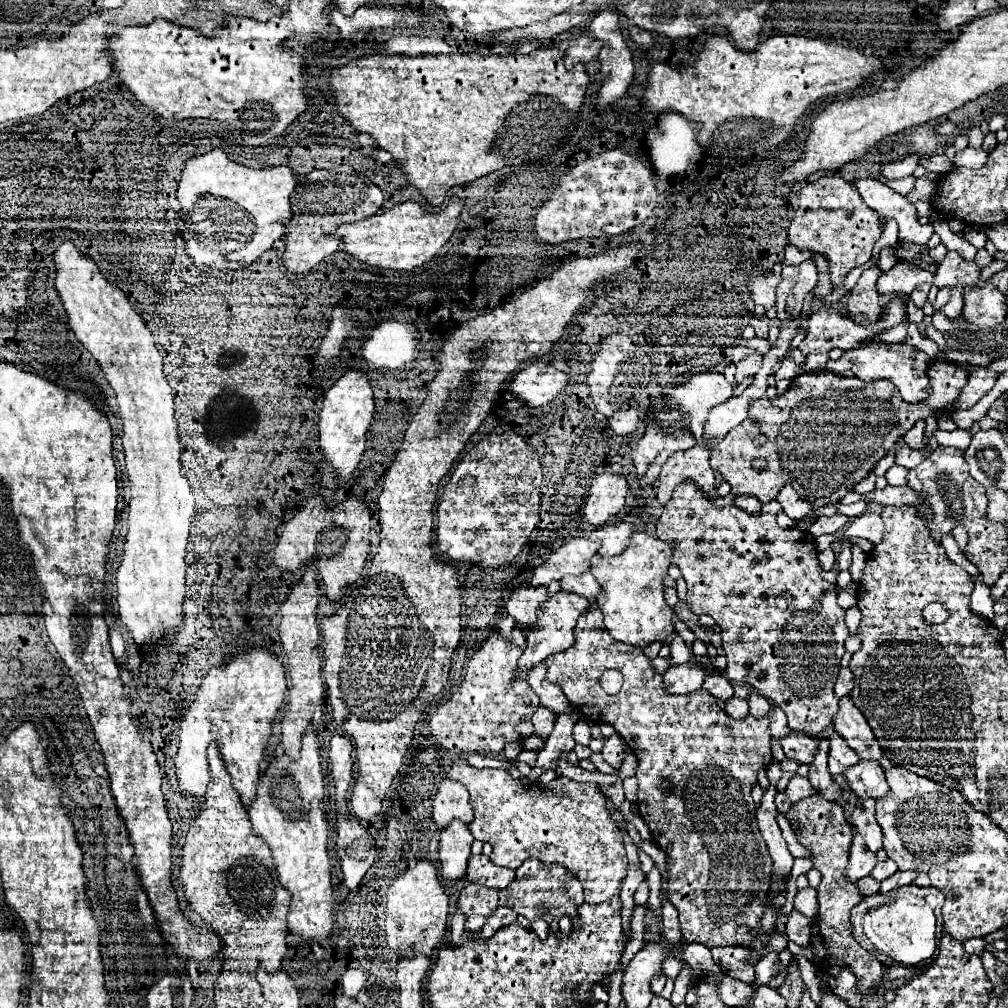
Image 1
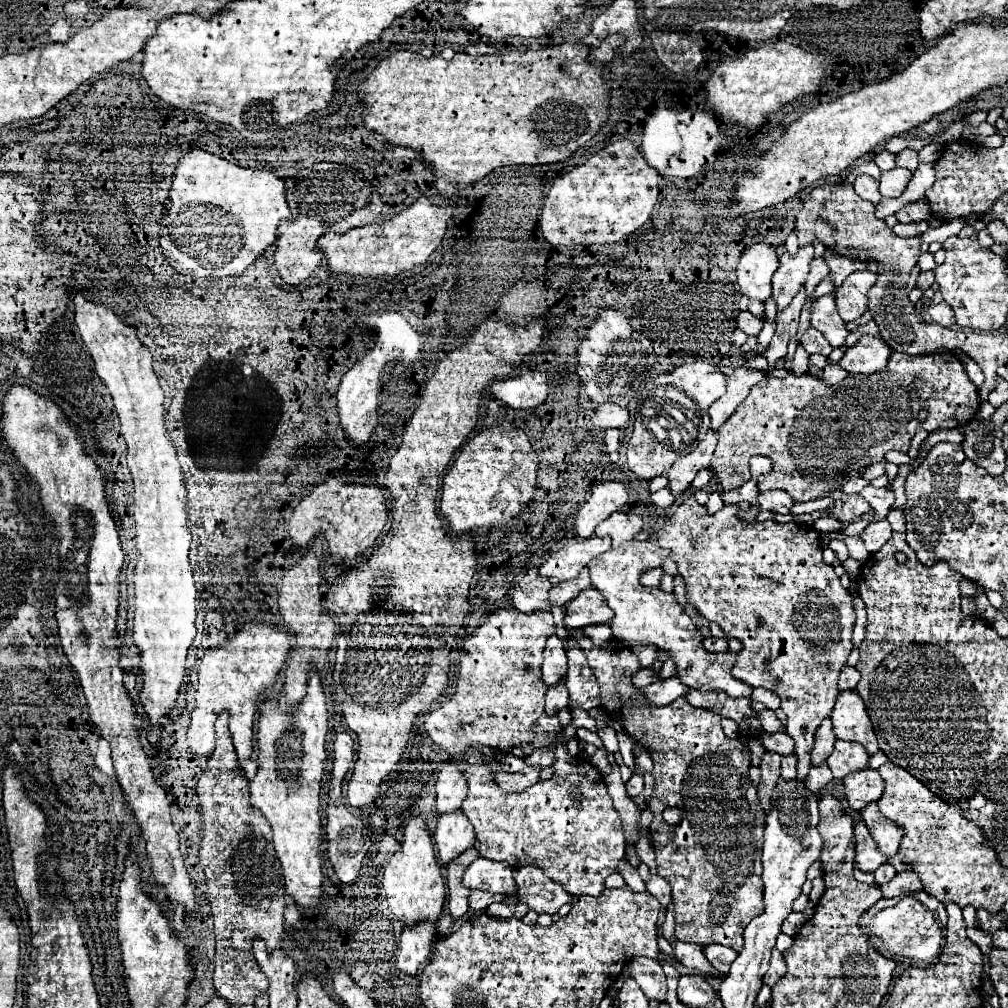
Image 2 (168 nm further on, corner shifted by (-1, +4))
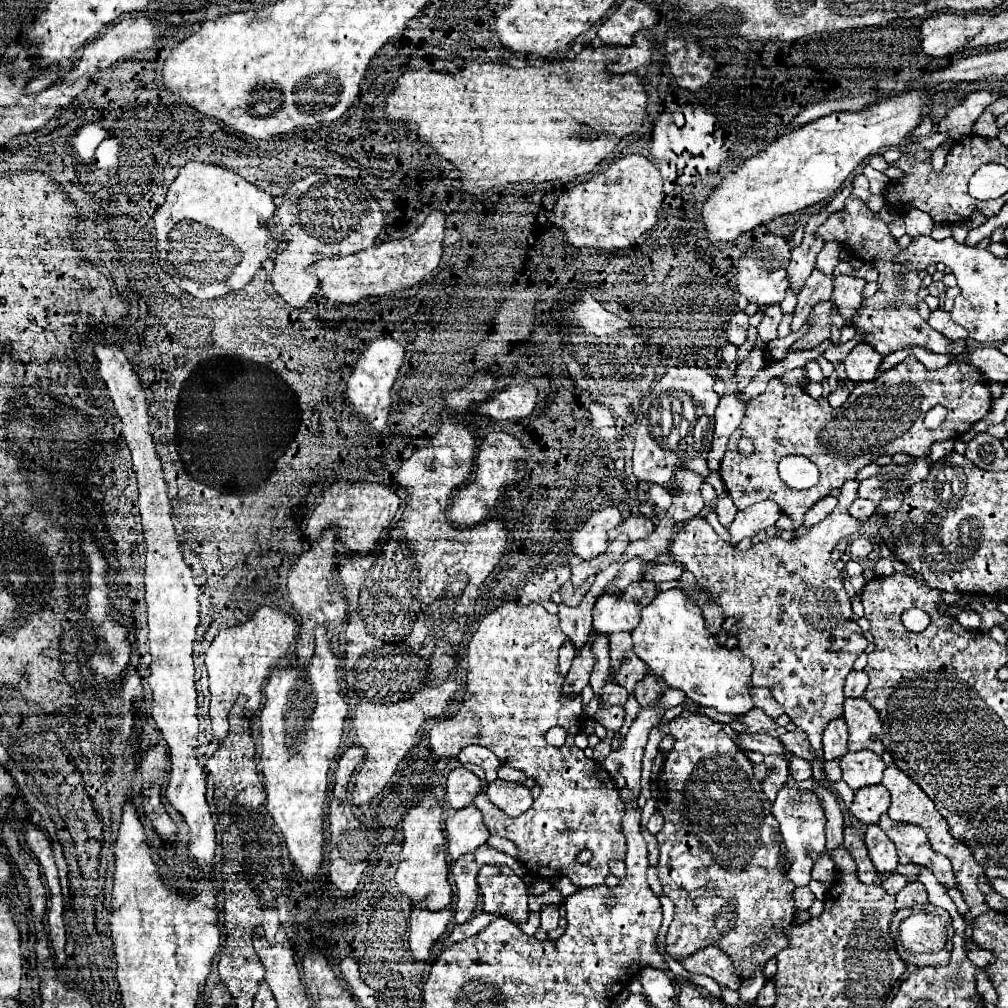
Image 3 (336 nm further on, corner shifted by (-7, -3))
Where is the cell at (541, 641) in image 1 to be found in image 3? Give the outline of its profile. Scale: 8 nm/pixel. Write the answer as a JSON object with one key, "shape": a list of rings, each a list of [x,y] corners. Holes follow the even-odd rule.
{"shape":[[[643,580],[633,582],[619,598],[611,594],[599,596],[593,606],[593,630],[599,634],[613,634],[633,630],[639,624],[641,608],[657,596],[657,584]]]}

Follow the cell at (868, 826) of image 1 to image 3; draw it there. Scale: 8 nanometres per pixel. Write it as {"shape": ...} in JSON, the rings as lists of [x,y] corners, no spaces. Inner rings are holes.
{"shape":[[[883,814],[879,820],[879,828],[883,828],[883,832],[887,832],[887,836],[895,842],[899,864],[913,862],[913,864],[931,868],[931,872],[937,876],[937,880],[943,886],[955,888],[955,876],[951,870],[951,862],[945,856],[931,850],[931,844],[919,826],[895,822],[887,814]]]}

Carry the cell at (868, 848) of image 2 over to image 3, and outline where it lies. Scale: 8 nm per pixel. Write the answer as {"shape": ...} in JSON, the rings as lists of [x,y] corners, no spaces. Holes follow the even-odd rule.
{"shape":[[[867,826],[865,832],[865,846],[869,852],[869,858],[875,864],[875,870],[879,874],[891,874],[897,868],[897,850],[895,844],[885,836],[885,832],[879,826]]]}

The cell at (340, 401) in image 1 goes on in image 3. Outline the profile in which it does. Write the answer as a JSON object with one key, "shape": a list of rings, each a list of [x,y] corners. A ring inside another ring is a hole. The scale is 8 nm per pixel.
{"shape":[[[381,338],[375,340],[373,346],[369,346],[369,352],[363,352],[359,362],[353,368],[353,374],[349,376],[347,382],[347,398],[353,404],[353,408],[363,414],[371,426],[377,432],[383,432],[387,426],[387,414],[389,414],[389,406],[391,406],[391,386],[397,378],[397,372],[401,368],[401,344],[393,338]]]}

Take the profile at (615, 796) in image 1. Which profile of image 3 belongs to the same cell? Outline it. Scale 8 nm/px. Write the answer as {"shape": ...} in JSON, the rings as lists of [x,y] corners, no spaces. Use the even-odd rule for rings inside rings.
{"shape":[[[715,946],[701,948],[701,952],[695,952],[689,958],[683,958],[681,964],[687,972],[705,974],[705,976],[713,978],[717,984],[723,984],[731,990],[737,990],[741,986],[741,978],[735,976],[731,958],[725,956],[725,952]]]}

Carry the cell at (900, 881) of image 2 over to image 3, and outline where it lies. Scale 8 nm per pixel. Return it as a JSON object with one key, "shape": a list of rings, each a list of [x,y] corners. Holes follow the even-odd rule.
{"shape":[[[909,882],[895,898],[897,898],[897,908],[913,908],[927,904],[927,890],[919,882]]]}

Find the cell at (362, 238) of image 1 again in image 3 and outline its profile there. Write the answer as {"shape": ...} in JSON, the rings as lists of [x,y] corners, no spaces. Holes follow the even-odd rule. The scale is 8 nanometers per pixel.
{"shape":[[[433,214],[417,228],[411,238],[403,240],[387,240],[379,242],[363,252],[349,254],[349,256],[335,256],[325,258],[311,264],[307,270],[315,274],[321,282],[321,292],[331,304],[355,304],[367,296],[385,296],[395,290],[403,290],[407,286],[417,284],[423,280],[423,274],[429,274],[439,266],[443,254],[443,234],[445,234],[445,220],[435,218]]]}

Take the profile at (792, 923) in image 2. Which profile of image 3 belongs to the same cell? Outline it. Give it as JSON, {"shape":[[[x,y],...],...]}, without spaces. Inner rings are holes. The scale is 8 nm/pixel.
{"shape":[[[685,710],[677,718],[673,718],[671,722],[661,724],[659,732],[663,736],[673,736],[675,738],[675,744],[669,750],[669,754],[667,754],[665,762],[663,762],[663,768],[659,772],[659,778],[657,778],[657,786],[659,786],[657,810],[665,818],[663,830],[657,834],[657,842],[659,842],[659,850],[661,850],[657,870],[659,870],[659,882],[663,886],[663,892],[675,902],[675,916],[673,916],[673,922],[669,926],[669,932],[667,932],[667,952],[675,960],[681,960],[683,956],[689,956],[689,954],[697,952],[699,948],[717,946],[727,956],[731,956],[735,972],[740,978],[751,976],[755,972],[757,964],[765,964],[779,950],[787,948],[787,944],[789,944],[787,928],[793,922],[793,912],[795,912],[795,906],[793,906],[793,900],[791,900],[793,898],[793,886],[791,886],[791,882],[787,878],[783,878],[785,866],[779,860],[779,852],[781,852],[781,844],[779,842],[781,842],[781,838],[779,838],[779,832],[777,832],[777,820],[771,816],[771,804],[767,802],[767,796],[761,790],[761,782],[755,780],[755,776],[753,776],[753,764],[743,754],[743,750],[725,734],[725,730],[723,730],[723,726],[719,722],[713,722],[711,718],[707,718],[703,714],[695,714],[695,712],[687,712]]]}

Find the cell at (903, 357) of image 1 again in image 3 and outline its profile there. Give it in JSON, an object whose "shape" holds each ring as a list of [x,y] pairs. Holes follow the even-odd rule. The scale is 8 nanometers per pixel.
{"shape":[[[867,342],[857,344],[843,360],[847,378],[851,382],[875,380],[879,368],[881,368],[881,362],[883,362],[883,356],[879,352],[875,352],[875,348],[871,348],[871,344],[867,344]]]}

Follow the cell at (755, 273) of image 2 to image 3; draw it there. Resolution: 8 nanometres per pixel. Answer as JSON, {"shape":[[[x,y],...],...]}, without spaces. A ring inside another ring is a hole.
{"shape":[[[761,236],[753,248],[749,248],[737,266],[737,288],[739,294],[745,296],[749,302],[755,302],[759,308],[779,304],[785,298],[787,292],[787,280],[785,280],[785,270],[789,264],[789,244],[781,236]]]}

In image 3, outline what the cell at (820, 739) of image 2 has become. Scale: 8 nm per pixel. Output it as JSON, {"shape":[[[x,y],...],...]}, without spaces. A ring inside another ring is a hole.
{"shape":[[[843,718],[831,720],[823,730],[823,758],[837,760],[847,754],[847,724]]]}

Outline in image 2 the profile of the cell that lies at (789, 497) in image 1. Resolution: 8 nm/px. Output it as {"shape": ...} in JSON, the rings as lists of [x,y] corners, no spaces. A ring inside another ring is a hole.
{"shape":[[[767,491],[757,497],[759,511],[773,511],[773,513],[789,513],[793,499],[783,491]]]}

